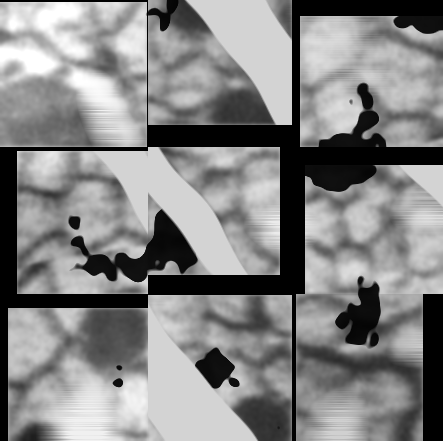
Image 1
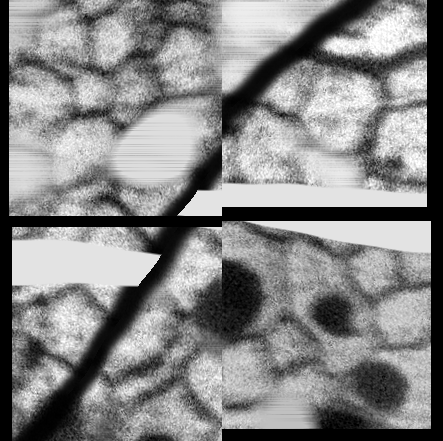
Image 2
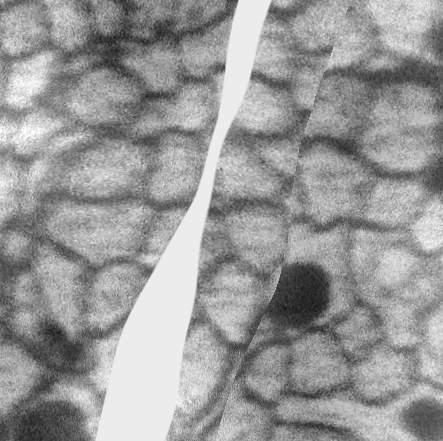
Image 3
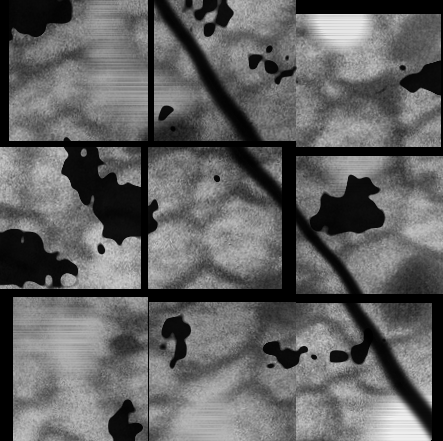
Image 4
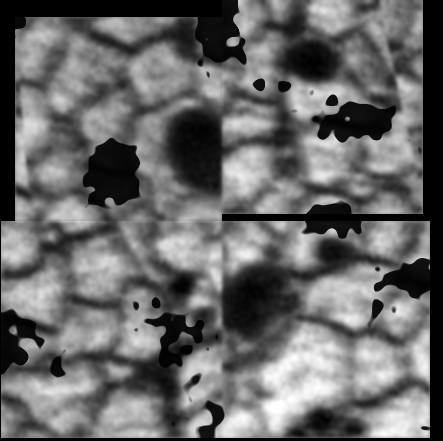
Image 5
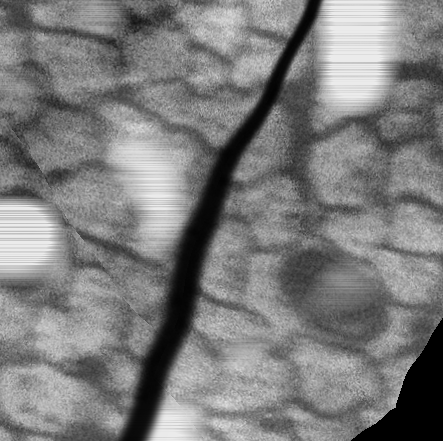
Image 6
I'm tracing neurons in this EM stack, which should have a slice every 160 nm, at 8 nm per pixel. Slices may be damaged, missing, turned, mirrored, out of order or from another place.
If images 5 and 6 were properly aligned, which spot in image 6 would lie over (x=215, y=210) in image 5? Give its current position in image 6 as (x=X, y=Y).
(x=336, y=349)

